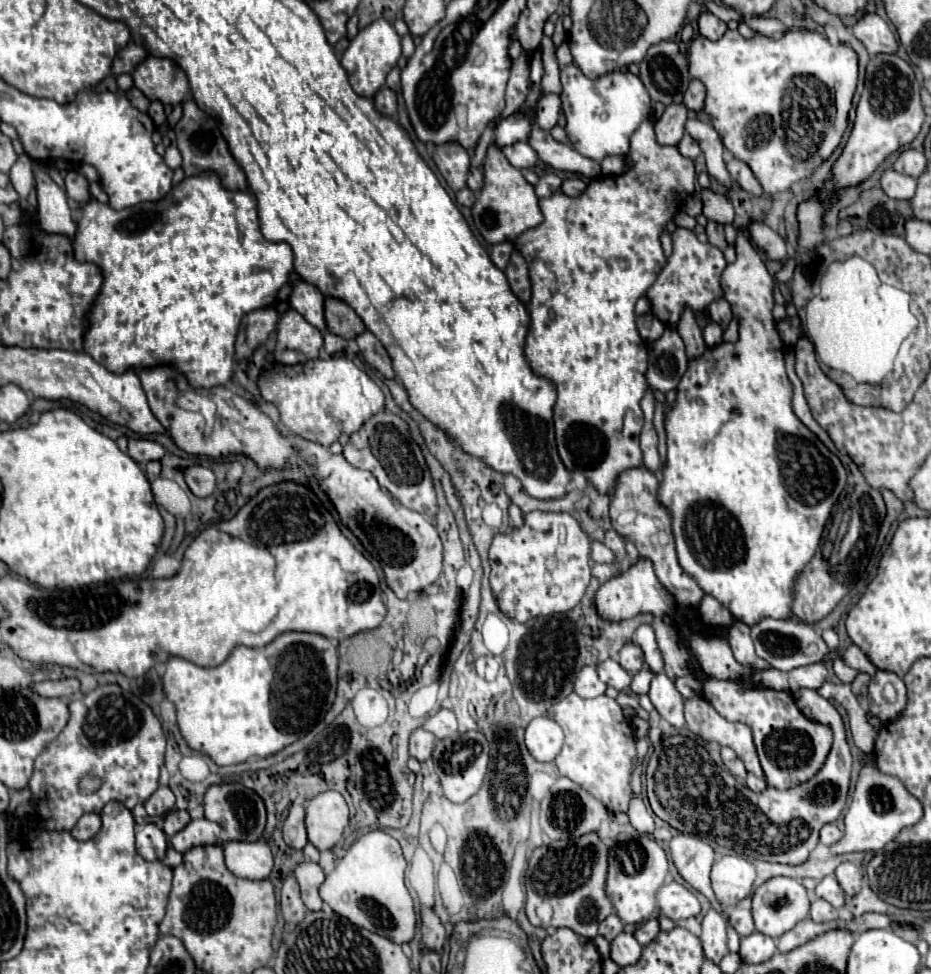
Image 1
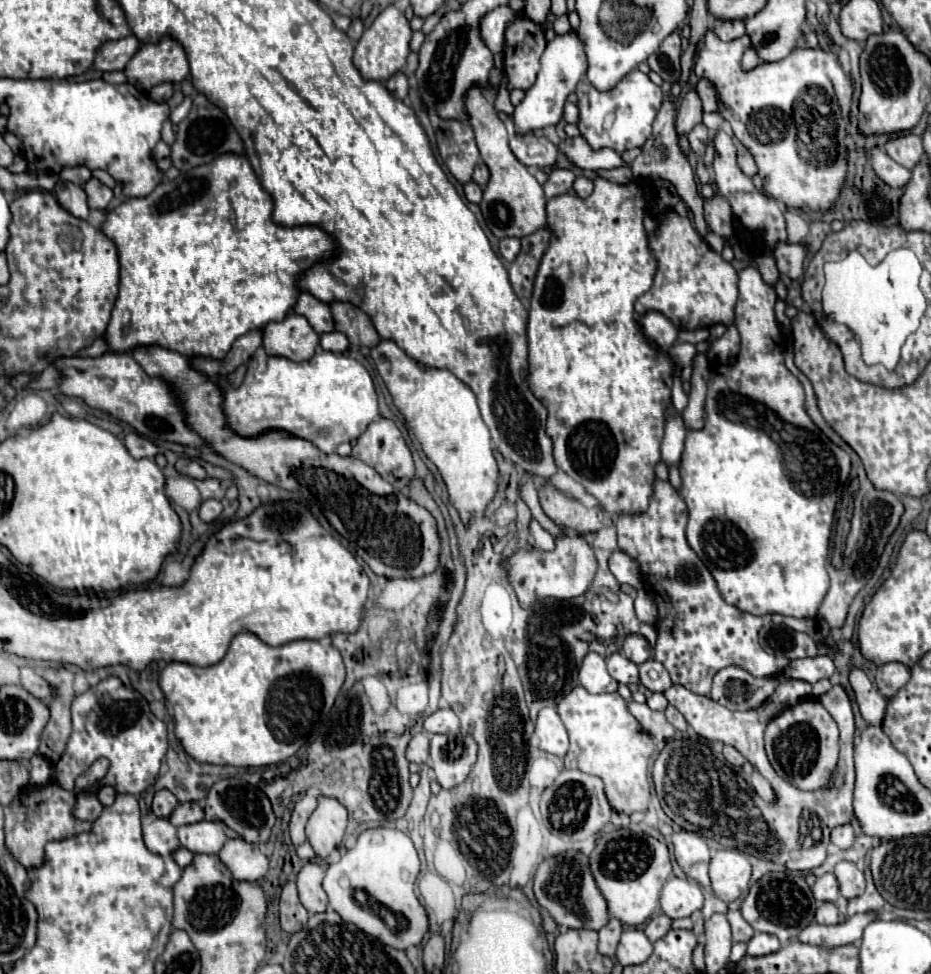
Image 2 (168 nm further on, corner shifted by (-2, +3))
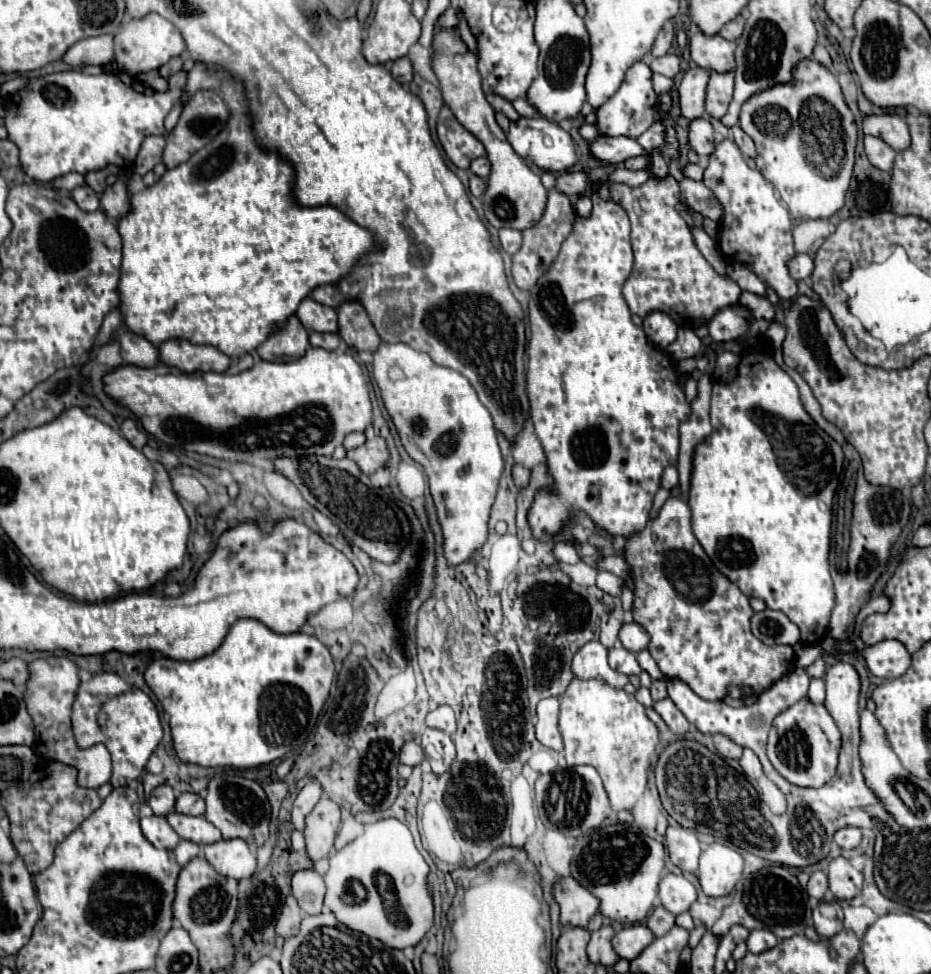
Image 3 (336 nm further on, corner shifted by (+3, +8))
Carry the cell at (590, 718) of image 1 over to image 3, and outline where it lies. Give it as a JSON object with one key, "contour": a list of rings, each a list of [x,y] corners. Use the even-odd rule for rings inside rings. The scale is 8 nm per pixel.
{"contour":[[[573,678],[559,696],[561,714],[559,730],[565,744],[565,760],[569,766],[589,764],[599,770],[611,808],[615,812],[629,810],[645,792],[651,758],[659,740],[655,724],[645,716],[645,706],[621,688],[607,686],[599,680]]]}

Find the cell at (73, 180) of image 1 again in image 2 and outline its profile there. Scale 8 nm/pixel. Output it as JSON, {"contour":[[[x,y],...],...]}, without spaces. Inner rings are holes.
{"contour":[[[90,179],[90,181],[84,185],[84,191],[86,191],[86,195],[88,195],[88,205],[90,205],[92,209],[104,211],[104,209],[110,205],[110,201],[114,199],[112,189],[106,187],[104,183],[100,183],[98,179]]]}

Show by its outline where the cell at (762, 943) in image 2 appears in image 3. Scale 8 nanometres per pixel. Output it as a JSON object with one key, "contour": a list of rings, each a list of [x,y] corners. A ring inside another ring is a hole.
{"contour":[[[751,930],[747,938],[747,950],[753,954],[759,954],[763,950],[769,950],[777,944],[777,938],[769,930]]]}

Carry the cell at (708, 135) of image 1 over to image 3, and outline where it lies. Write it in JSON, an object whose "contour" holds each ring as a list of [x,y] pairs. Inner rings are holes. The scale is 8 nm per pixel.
{"contour":[[[731,138],[717,142],[715,152],[709,156],[703,184],[723,204],[719,248],[731,262],[749,266],[769,288],[777,292],[781,300],[795,298],[797,282],[789,276],[787,260],[795,254],[791,238],[791,218],[787,208],[779,204],[773,184],[761,176],[759,170],[751,170]]]}

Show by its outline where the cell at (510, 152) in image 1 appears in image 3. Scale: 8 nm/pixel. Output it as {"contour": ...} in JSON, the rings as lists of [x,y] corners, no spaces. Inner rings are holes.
{"contour":[[[543,116],[537,118],[519,118],[517,122],[511,122],[511,128],[507,132],[507,140],[513,146],[513,150],[529,164],[535,164],[541,170],[547,172],[565,172],[577,162],[577,154],[573,148],[573,138],[569,132],[561,130],[555,122],[549,122]]]}

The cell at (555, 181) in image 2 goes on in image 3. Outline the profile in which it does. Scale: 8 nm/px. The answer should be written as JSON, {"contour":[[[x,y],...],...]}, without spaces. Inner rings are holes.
{"contour":[[[561,172],[557,174],[557,186],[555,190],[571,196],[571,194],[583,194],[589,188],[589,182],[583,172]]]}

